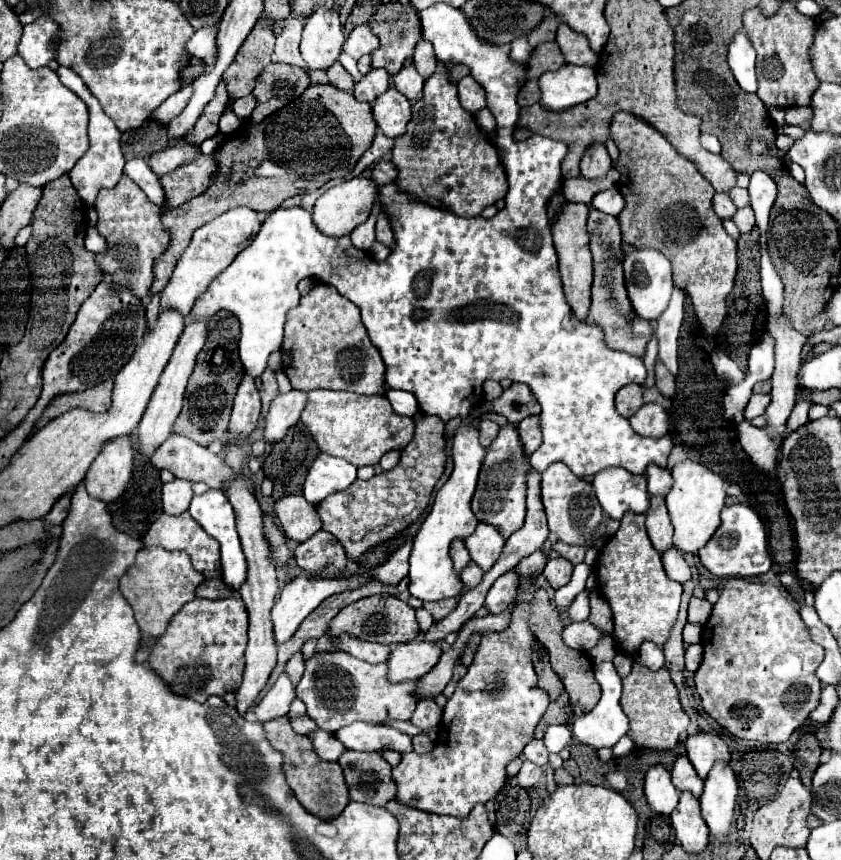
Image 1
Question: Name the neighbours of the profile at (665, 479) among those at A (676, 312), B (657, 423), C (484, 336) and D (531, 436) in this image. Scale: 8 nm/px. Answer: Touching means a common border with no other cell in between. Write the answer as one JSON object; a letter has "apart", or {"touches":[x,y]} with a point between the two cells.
{"A":"apart","B":"apart","C":{"touches":[654,464]},"D":"apart"}

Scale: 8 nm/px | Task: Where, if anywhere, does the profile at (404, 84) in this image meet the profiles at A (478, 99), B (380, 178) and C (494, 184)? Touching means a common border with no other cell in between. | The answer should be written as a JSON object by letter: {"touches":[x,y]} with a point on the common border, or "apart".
{"A":"apart","B":"apart","C":{"touches":[422,93]}}

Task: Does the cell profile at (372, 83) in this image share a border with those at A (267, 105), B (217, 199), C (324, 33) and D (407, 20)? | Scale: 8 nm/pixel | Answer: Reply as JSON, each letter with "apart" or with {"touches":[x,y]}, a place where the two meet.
{"A":"apart","B":{"touches":[360,99]},"C":"apart","D":{"touches":[383,69]}}

